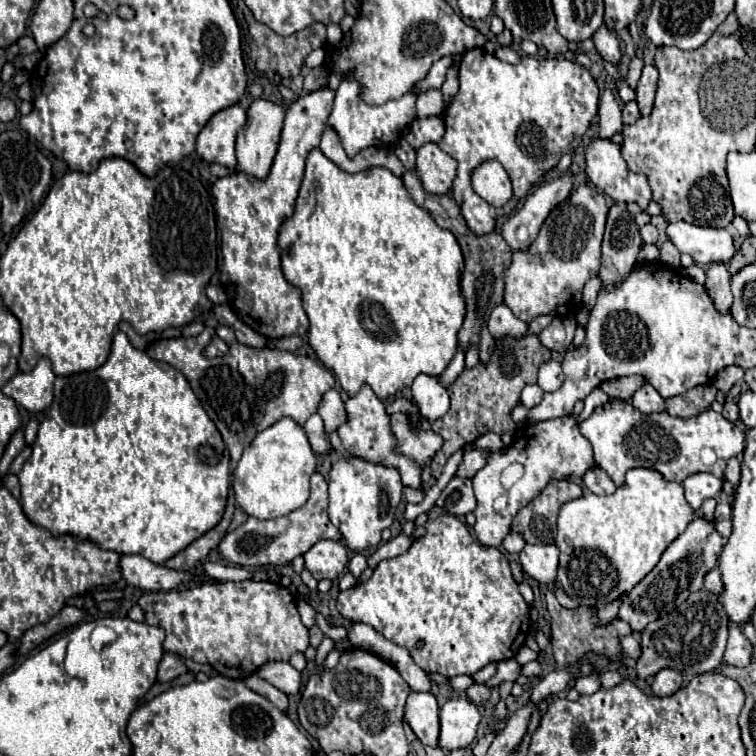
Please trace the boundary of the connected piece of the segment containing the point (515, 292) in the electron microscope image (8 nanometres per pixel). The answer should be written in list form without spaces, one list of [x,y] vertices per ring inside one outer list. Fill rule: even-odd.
[[[580,185],[564,203],[560,203],[544,221],[538,239],[526,251],[512,255],[512,265],[506,271],[504,303],[510,311],[530,323],[538,315],[567,316],[576,313],[584,283],[598,273],[600,243],[604,235],[608,207],[604,195],[590,185]]]

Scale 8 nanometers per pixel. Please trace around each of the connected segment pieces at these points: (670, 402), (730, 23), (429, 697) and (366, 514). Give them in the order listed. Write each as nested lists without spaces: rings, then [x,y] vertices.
[[[708,383],[708,385],[698,385],[696,389],[690,389],[688,393],[668,397],[668,399],[664,399],[666,411],[676,417],[696,415],[710,407],[710,403],[716,399],[716,391],[718,389],[712,383]]]
[[[730,13],[730,15],[726,17],[726,21],[718,25],[718,29],[716,29],[716,31],[718,31],[720,35],[732,35],[732,33],[736,33],[736,31],[738,31],[738,23],[736,23],[736,15],[734,15],[734,13]]]
[[[412,691],[404,705],[404,721],[410,725],[414,735],[424,745],[438,747],[440,719],[438,719],[438,703],[432,693]]]
[[[340,459],[332,465],[328,477],[328,517],[342,533],[348,549],[364,551],[380,543],[382,529],[396,519],[396,507],[402,495],[402,481],[396,469],[368,463],[364,459]]]

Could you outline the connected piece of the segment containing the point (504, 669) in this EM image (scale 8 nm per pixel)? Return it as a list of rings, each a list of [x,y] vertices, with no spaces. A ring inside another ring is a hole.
[[[508,659],[508,661],[500,661],[498,663],[498,671],[492,679],[488,679],[484,685],[486,687],[498,687],[502,681],[516,681],[520,675],[520,665],[516,659]]]

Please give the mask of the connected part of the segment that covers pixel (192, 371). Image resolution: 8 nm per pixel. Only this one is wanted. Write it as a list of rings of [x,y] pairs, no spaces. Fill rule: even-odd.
[[[178,337],[154,341],[146,353],[152,359],[160,357],[160,361],[184,373],[202,407],[222,433],[232,463],[240,459],[242,451],[260,431],[282,417],[290,417],[298,425],[304,425],[306,419],[318,411],[322,395],[334,387],[334,375],[330,369],[310,357],[280,349],[252,349],[242,343],[232,343],[228,355],[206,359],[202,351],[196,349],[194,337]]]

